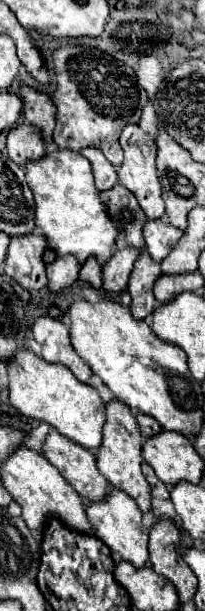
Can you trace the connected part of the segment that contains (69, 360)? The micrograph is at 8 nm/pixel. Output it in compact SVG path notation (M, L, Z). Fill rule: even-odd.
M39 316L33 322L33 336L43 346L43 358L51 364L67 366L81 382L87 382L91 376L91 368L81 362L81 358L73 352L69 342L69 328L61 320L53 320L49 316Z

